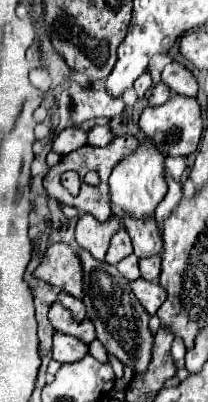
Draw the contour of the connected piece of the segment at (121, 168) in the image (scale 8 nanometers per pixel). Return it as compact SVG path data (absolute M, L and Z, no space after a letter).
M148 140L142 146L138 146L132 156L124 158L110 174L110 196L112 196L112 206L118 212L124 212L136 220L140 218L150 218L160 204L160 200L166 194L164 186L164 156L156 152L154 144Z

